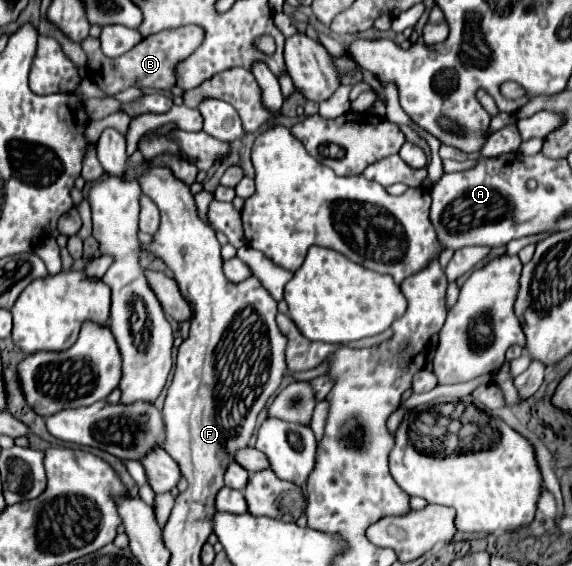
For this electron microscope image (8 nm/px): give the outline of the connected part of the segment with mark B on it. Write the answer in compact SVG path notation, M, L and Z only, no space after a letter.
M184 26L178 30L160 32L154 36L148 36L140 44L136 44L128 54L122 54L120 58L106 58L100 52L100 40L86 38L82 42L84 52L88 54L88 74L90 78L108 94L114 96L130 86L136 88L156 88L156 90L170 90L176 86L176 64L194 52L196 46L200 46L200 40L204 38L202 30L196 26Z

